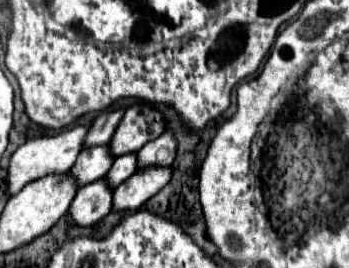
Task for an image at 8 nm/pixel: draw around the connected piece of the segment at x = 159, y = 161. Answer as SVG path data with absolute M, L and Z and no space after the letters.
M165 130L159 138L153 142L147 142L139 152L137 152L137 166L171 166L177 156L177 140L173 130Z

